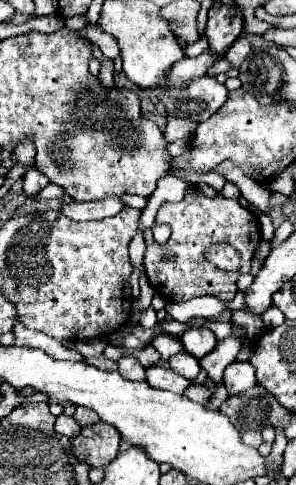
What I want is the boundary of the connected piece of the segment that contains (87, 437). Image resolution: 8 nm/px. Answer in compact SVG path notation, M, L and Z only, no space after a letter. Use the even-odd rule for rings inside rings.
M95 423L83 427L77 437L71 441L71 451L75 457L89 467L107 467L119 453L119 431L107 423Z

